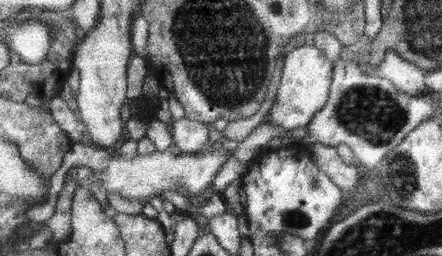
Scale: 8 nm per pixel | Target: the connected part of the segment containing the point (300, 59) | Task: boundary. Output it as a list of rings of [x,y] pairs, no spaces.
[[[310,42],[288,51],[283,59],[275,99],[272,101],[263,123],[278,126],[285,130],[306,126],[315,112],[323,108],[328,99],[332,64],[333,61],[329,60],[324,52],[321,52],[321,49],[315,48]]]

